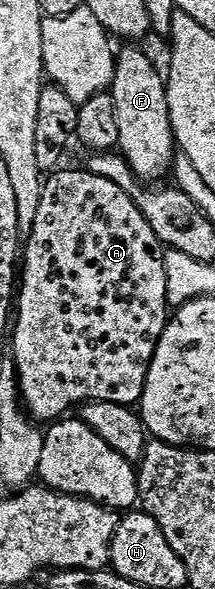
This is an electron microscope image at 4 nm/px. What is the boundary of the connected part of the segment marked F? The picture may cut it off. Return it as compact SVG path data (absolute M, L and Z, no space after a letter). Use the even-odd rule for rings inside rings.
M128 44L124 51L119 51L116 60L116 75L112 81L110 92L118 104L118 132L120 133L119 151L132 167L133 175L137 179L145 178L145 183L152 184L155 178L160 178L164 173L173 169L178 157L176 137L172 131L170 108L168 107L168 87L163 73L156 71L156 66L139 50L139 45Z

